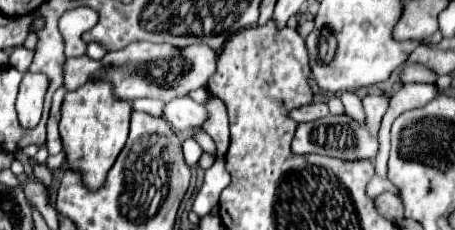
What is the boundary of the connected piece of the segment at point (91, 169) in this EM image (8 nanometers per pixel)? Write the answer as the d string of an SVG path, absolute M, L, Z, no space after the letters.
M90 82L68 92L62 102L60 136L66 154L66 170L76 172L88 190L100 190L116 162L116 156L126 144L130 124L130 104L114 98L112 86L106 82Z

